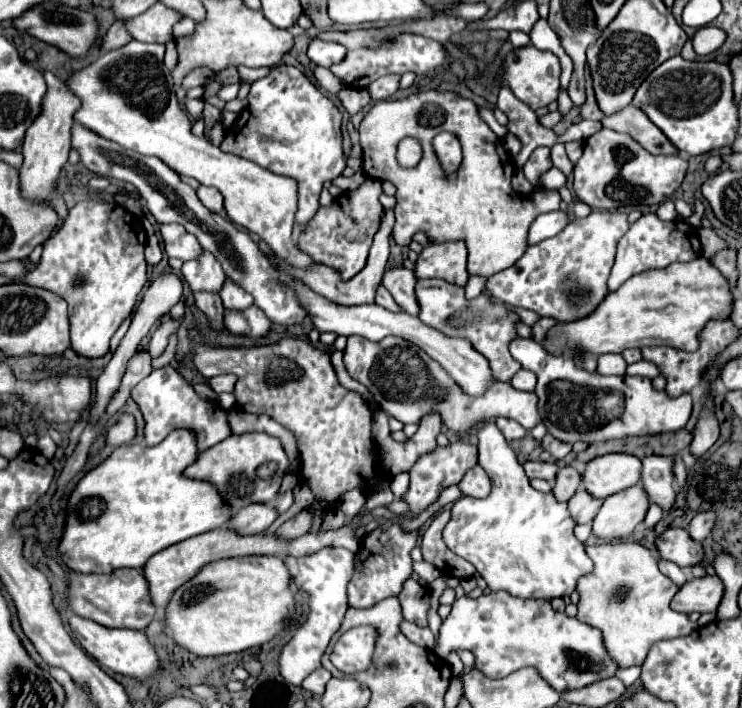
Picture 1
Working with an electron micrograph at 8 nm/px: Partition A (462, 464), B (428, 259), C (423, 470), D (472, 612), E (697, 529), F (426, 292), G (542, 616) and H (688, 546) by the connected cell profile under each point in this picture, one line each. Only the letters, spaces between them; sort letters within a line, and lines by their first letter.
A C
B
D G
E
F
H

